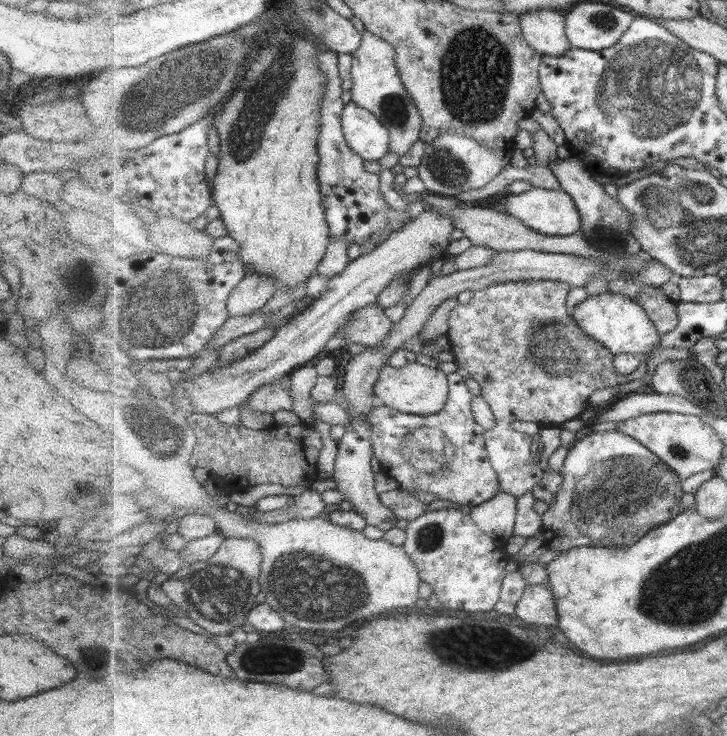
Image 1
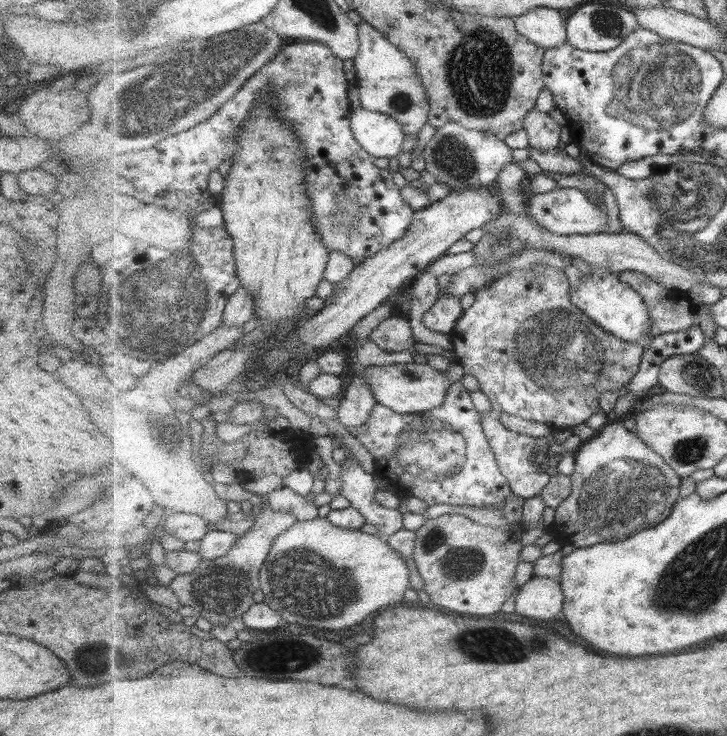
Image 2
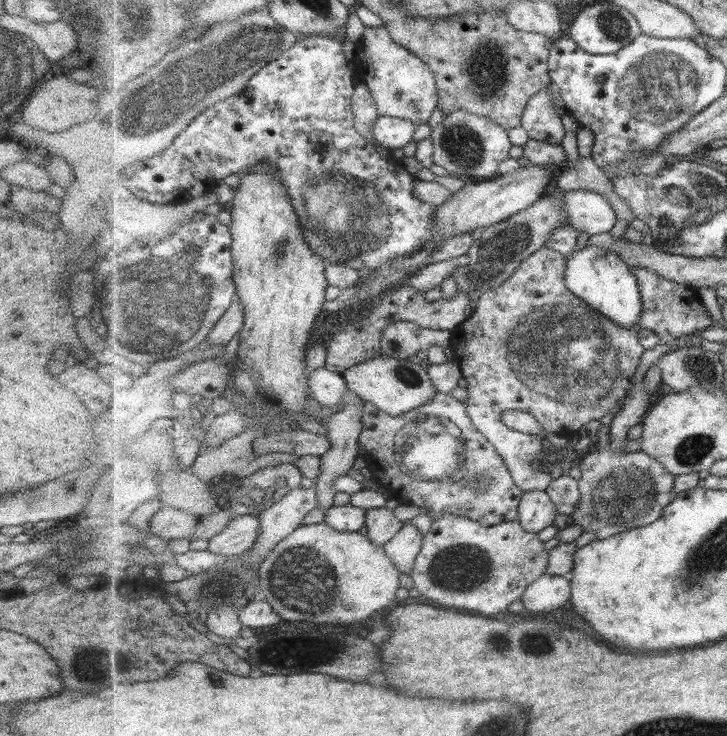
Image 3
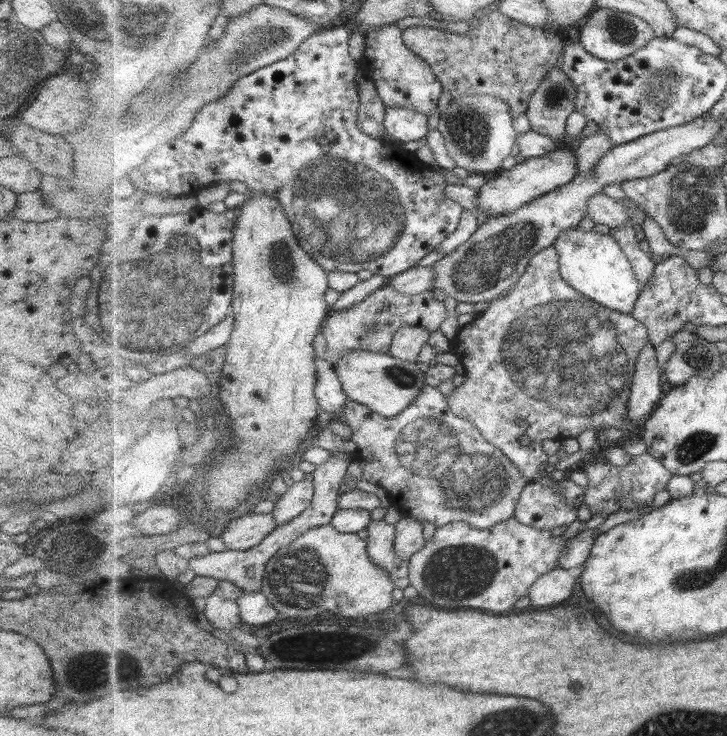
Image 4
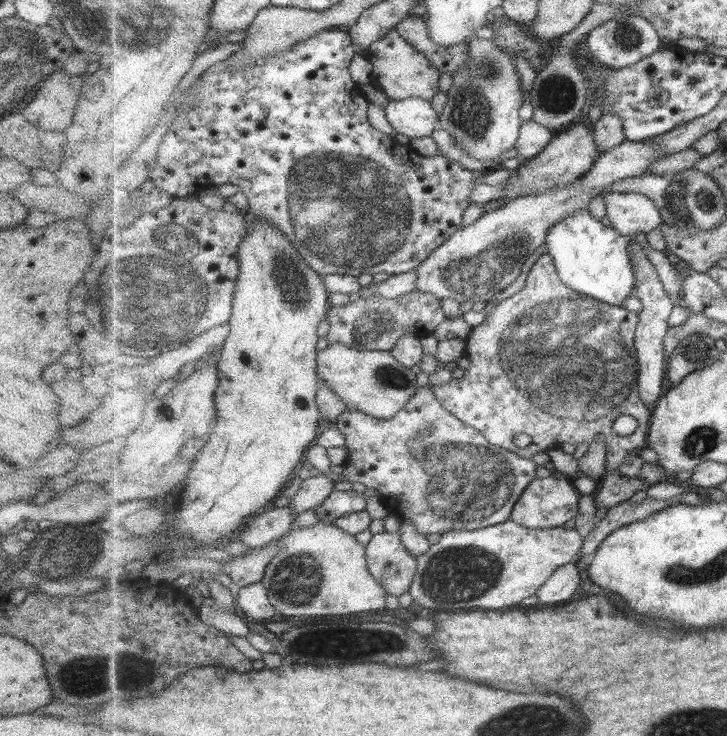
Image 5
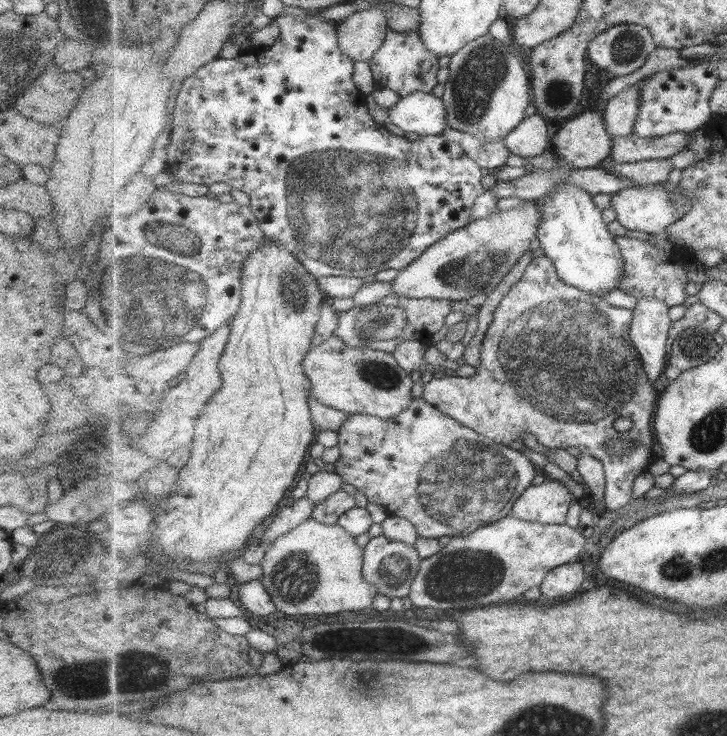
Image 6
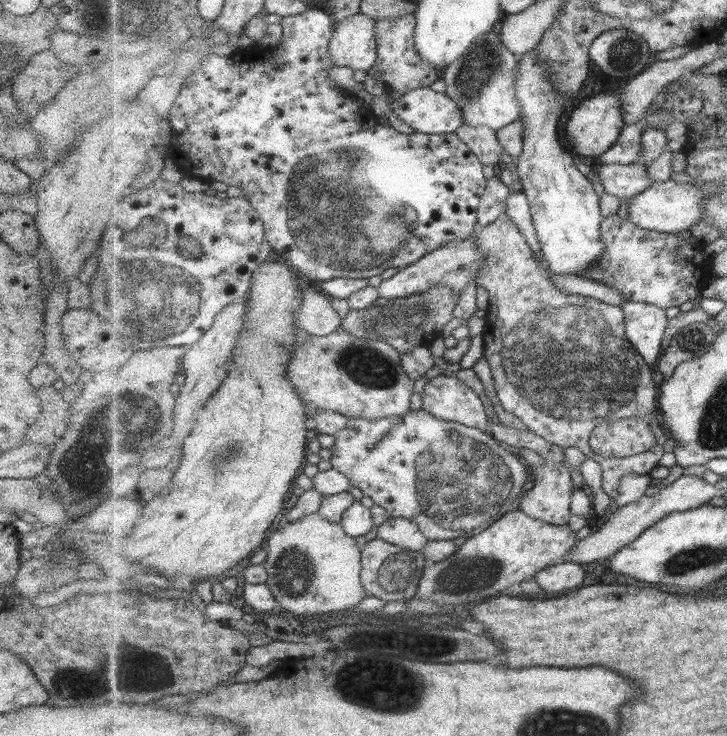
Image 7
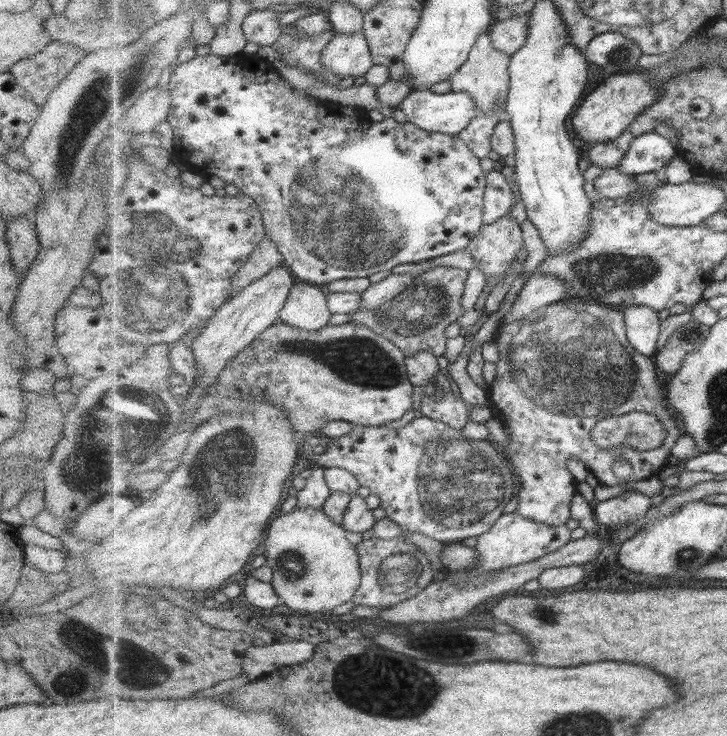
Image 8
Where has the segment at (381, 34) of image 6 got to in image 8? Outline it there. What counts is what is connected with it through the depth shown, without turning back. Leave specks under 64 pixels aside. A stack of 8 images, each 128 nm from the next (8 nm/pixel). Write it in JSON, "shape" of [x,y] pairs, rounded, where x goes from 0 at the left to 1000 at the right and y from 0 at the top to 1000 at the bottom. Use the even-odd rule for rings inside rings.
{"shape":[[[501,42],[461,45],[444,69],[443,83],[458,102],[488,106],[513,92],[514,76]]]}

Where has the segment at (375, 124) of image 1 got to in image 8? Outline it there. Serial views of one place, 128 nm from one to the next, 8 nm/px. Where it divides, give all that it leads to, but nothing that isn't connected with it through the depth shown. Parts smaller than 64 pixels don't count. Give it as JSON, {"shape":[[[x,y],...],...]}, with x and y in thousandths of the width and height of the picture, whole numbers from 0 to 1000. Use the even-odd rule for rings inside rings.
{"shape":[[[590,120],[564,122],[547,147],[556,154],[560,166],[572,168],[586,178],[630,183],[649,167],[649,163],[662,152],[646,128],[623,125],[602,128]]]}

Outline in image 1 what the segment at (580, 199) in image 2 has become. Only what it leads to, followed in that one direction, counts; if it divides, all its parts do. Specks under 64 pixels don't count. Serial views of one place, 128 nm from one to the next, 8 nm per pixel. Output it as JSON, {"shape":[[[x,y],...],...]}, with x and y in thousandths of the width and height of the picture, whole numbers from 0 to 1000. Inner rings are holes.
{"shape":[[[740,254],[728,257],[726,261],[718,261],[710,265],[696,264],[691,273],[693,288],[719,306],[728,307],[728,311],[752,321],[784,321],[799,313],[799,292],[794,287],[794,279],[788,268],[773,255],[768,258],[754,258]]]}

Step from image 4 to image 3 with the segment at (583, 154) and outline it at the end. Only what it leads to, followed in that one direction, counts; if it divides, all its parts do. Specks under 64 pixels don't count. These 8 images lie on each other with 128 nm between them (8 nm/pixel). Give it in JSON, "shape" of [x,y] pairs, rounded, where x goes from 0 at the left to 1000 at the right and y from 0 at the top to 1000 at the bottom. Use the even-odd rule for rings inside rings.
{"shape":[[[813,209],[809,213],[790,213],[794,219],[790,230],[780,230],[773,238],[766,239],[758,250],[758,258],[768,257],[783,261],[810,257],[824,262],[839,276],[850,293],[849,306],[839,315],[840,321],[849,323],[849,326],[858,326],[860,311],[865,310],[868,299],[876,295],[871,292],[865,279],[843,258],[838,238],[831,230],[820,224]]]}

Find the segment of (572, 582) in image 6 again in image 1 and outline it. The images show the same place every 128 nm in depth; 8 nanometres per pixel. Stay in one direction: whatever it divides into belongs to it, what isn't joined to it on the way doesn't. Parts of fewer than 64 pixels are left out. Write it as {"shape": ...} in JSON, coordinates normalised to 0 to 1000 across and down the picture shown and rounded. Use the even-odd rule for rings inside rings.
{"shape":[[[755,793],[726,795],[713,818],[710,836],[721,845],[739,851],[766,848],[768,834]]]}

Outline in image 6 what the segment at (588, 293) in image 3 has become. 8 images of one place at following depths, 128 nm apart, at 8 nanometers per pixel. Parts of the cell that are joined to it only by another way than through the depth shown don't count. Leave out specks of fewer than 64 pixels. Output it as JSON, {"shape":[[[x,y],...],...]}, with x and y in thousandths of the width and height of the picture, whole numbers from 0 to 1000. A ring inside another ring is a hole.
{"shape":[[[773,250],[741,276],[747,303],[741,308],[737,332],[747,338],[750,348],[761,353],[770,380],[825,404],[847,394],[860,374],[860,353],[846,321],[829,299],[829,288],[816,274],[816,264],[796,253]]]}

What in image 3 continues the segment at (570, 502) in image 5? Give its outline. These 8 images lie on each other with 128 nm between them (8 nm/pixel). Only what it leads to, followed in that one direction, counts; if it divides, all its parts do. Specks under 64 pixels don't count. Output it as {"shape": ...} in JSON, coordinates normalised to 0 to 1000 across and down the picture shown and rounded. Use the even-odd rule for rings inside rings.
{"shape":[[[744,337],[744,340],[736,342],[736,345],[732,345],[725,353],[721,353],[718,361],[711,364],[711,370],[708,370],[708,372],[706,372],[706,375],[695,383],[695,386],[689,386],[689,389],[671,394],[659,402],[655,416],[651,420],[651,424],[645,428],[644,433],[622,450],[622,481],[626,489],[633,493],[635,507],[644,520],[642,530],[645,533],[645,538],[641,542],[641,549],[644,552],[645,565],[656,577],[656,582],[660,583],[662,590],[664,590],[664,592],[667,592],[667,595],[670,595],[670,598],[681,606],[684,617],[692,621],[695,630],[704,641],[704,648],[708,651],[711,660],[722,668],[719,681],[715,685],[713,705],[717,707],[717,712],[721,712],[721,716],[726,719],[728,723],[744,723],[746,717],[750,720],[752,715],[758,715],[758,712],[761,712],[763,701],[769,697],[766,689],[761,685],[761,681],[758,681],[758,677],[751,667],[759,656],[759,652],[763,649],[765,643],[752,644],[739,639],[739,630],[746,626],[761,624],[762,614],[751,613],[748,607],[744,606],[744,598],[747,596],[746,591],[722,590],[719,587],[703,584],[703,582],[700,582],[691,572],[692,560],[696,557],[715,557],[730,561],[747,577],[747,582],[754,588],[770,590],[772,592],[783,595],[796,587],[796,582],[799,582],[799,579],[805,579],[807,573],[813,573],[813,571],[824,571],[824,568],[835,565],[838,560],[846,558],[843,556],[849,554],[849,546],[851,546],[851,542],[857,541],[857,538],[862,535],[862,530],[868,527],[868,519],[865,515],[871,511],[871,508],[873,508],[873,505],[876,505],[876,503],[879,503],[882,484],[887,481],[887,473],[884,473],[884,470],[882,470],[882,465],[879,465],[879,444],[875,443],[875,446],[865,448],[864,446],[857,446],[853,440],[846,440],[831,427],[827,427],[827,424],[818,421],[812,413],[807,413],[802,406],[796,405],[792,399],[788,399],[788,397],[783,394],[783,390],[777,383],[780,361],[781,356],[774,345],[769,345],[769,342],[763,342],[763,340]]]}

